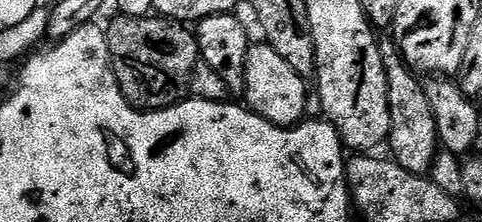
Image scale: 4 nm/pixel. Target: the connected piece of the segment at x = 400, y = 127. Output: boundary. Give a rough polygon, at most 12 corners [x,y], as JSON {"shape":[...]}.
{"shape":[[380,39],[392,162],[427,176],[441,150],[421,76]]}

